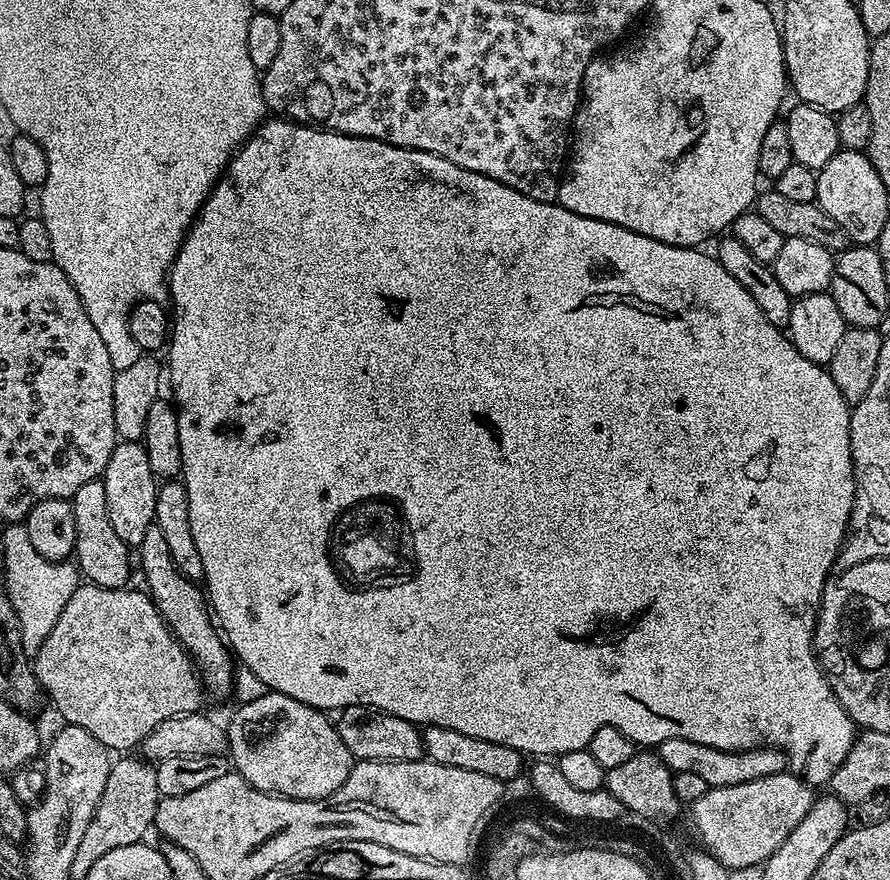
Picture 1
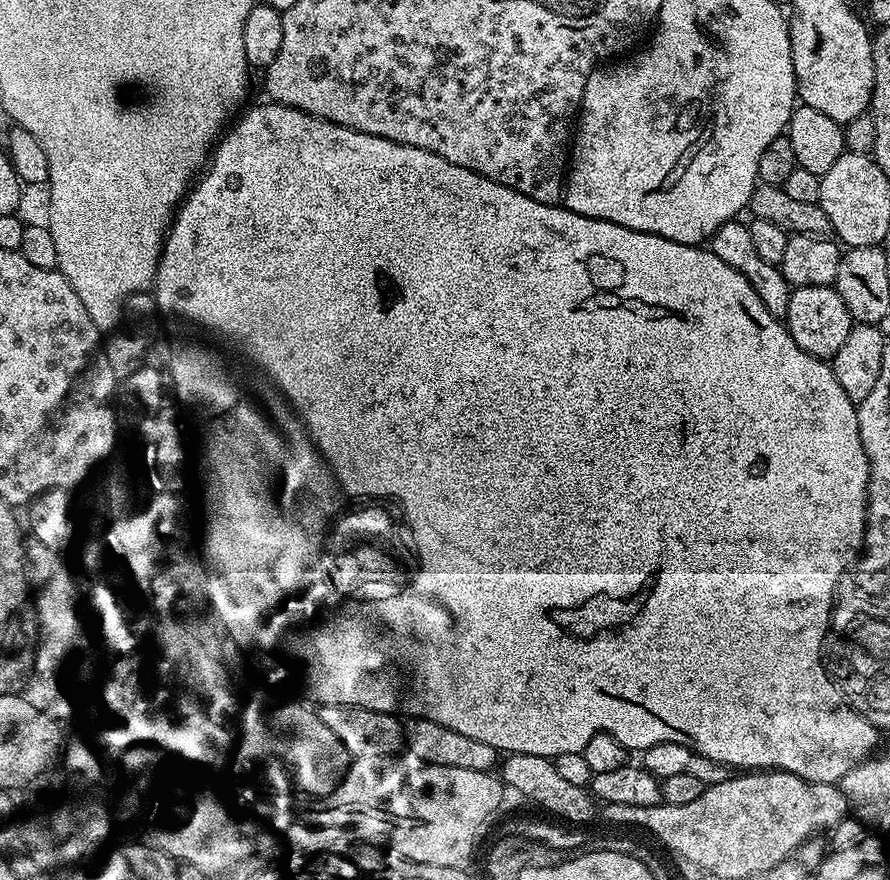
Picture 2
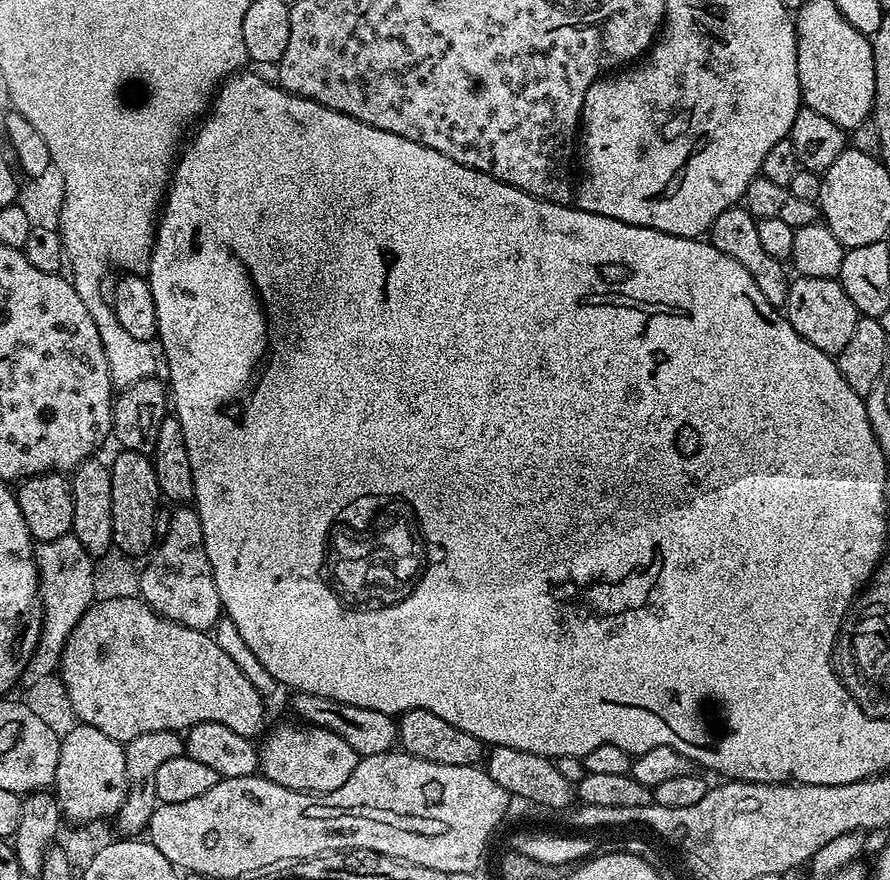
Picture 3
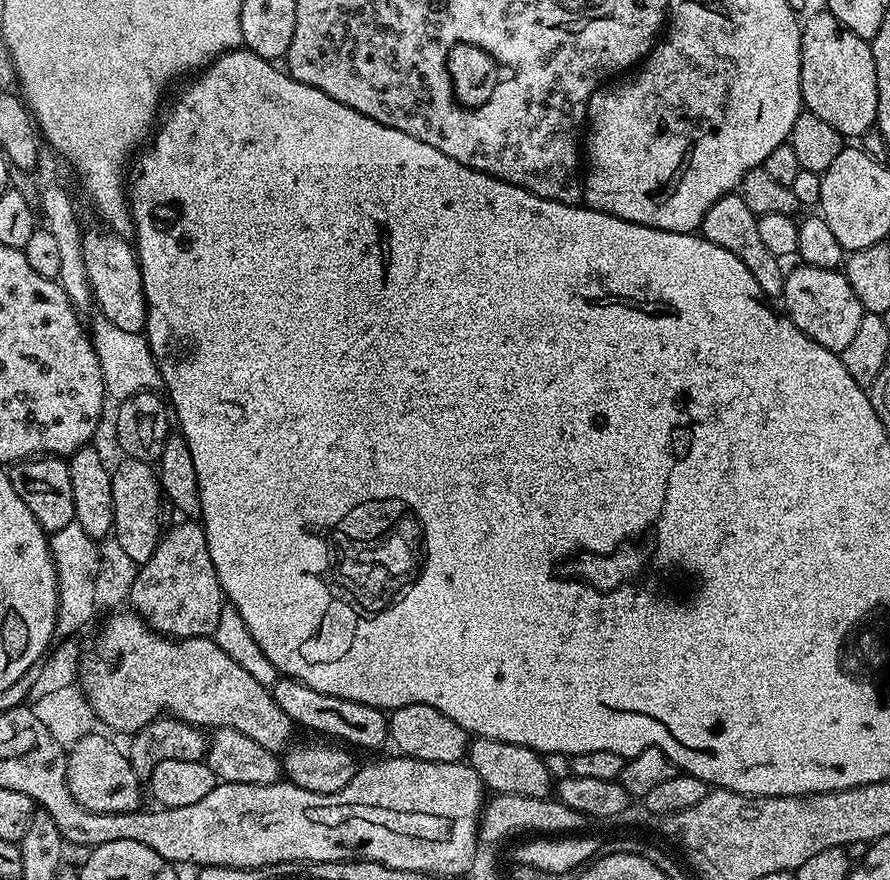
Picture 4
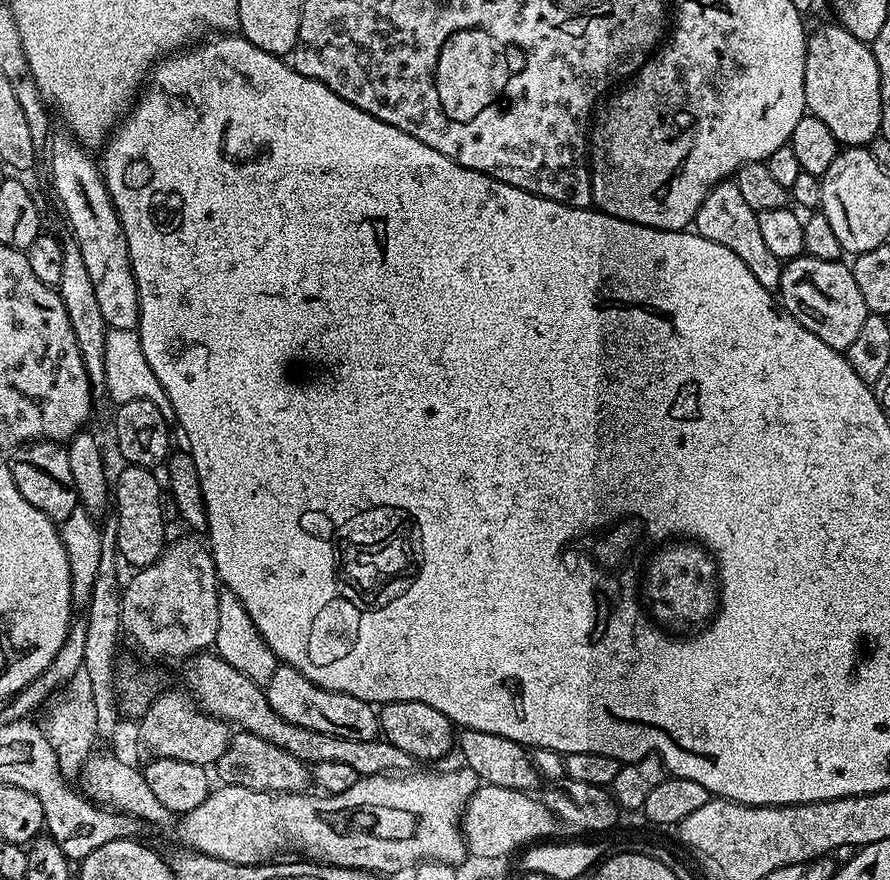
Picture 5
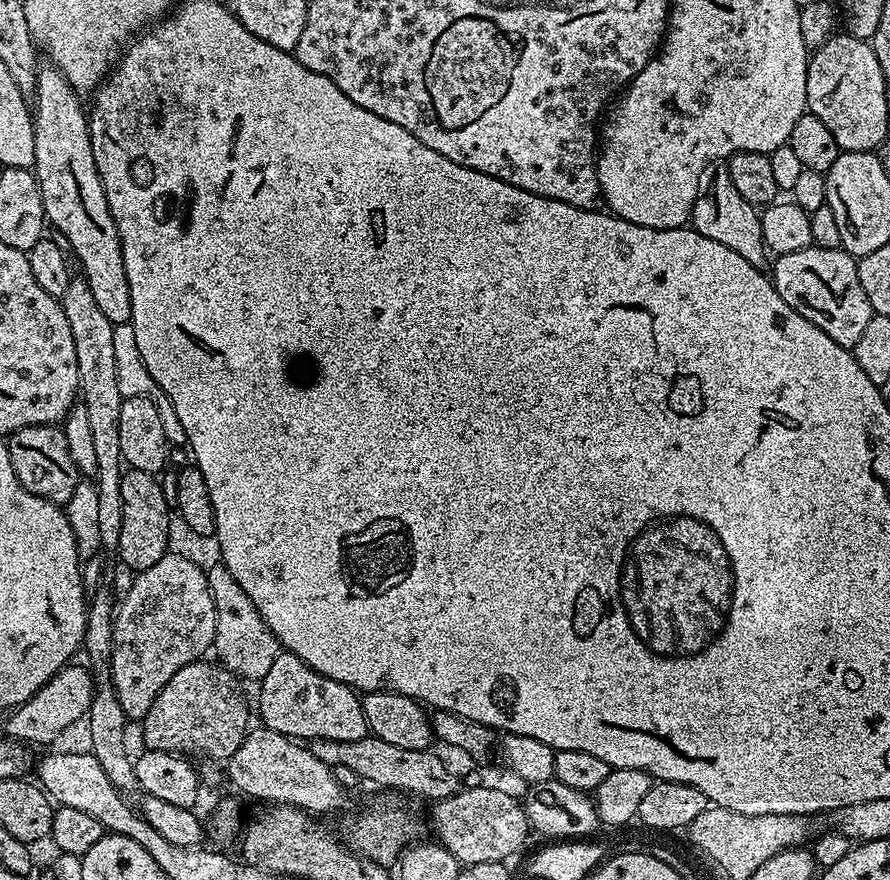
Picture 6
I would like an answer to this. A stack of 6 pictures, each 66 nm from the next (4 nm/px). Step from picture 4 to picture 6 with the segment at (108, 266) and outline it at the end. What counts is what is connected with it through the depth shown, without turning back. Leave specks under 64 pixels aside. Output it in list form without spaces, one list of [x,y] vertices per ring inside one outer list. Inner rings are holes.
[[[45,66],[37,71],[34,107],[31,109],[36,181],[47,223],[61,232],[59,235],[70,249],[75,263],[76,260],[80,263],[84,271],[81,272],[82,278],[90,286],[90,294],[94,294],[102,314],[110,318],[113,326],[124,326],[132,319],[132,307],[122,246],[94,166],[88,116],[78,99],[76,90],[56,68]]]

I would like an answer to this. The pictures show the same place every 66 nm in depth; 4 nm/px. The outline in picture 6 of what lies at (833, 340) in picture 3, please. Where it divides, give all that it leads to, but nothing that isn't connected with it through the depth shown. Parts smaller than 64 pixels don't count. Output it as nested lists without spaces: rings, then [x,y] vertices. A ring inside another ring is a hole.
[[[813,246],[775,257],[770,268],[772,285],[778,290],[782,302],[786,302],[790,310],[798,310],[806,322],[814,322],[818,330],[830,334],[834,342],[849,350],[858,342],[862,330],[866,330],[866,322],[870,322],[874,315],[870,302],[866,302],[862,282],[858,282],[856,261],[857,257],[841,247]]]

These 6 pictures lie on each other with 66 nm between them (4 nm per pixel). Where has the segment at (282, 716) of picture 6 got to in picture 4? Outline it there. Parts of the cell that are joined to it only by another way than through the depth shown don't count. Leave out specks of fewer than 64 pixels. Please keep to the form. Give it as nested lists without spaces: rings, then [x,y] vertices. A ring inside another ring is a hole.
[[[280,678],[270,689],[276,704],[292,720],[293,725],[309,728],[312,732],[321,732],[324,736],[345,745],[353,744],[356,748],[380,748],[389,743],[388,716],[374,706],[366,706],[358,702],[350,702],[346,698],[338,698],[330,694],[322,694],[318,690],[310,690],[310,686],[299,684],[296,680]]]

